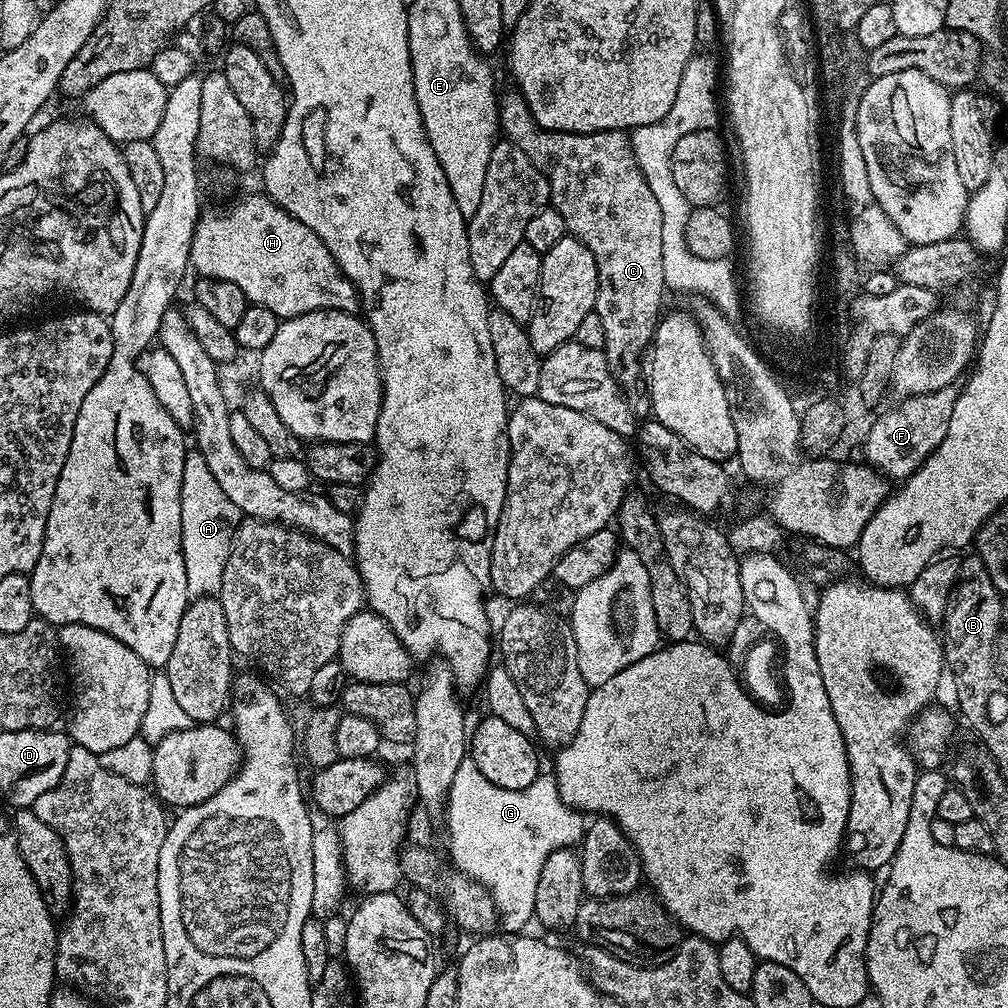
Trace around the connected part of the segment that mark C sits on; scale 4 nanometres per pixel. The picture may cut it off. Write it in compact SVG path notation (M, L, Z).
M515 90L503 93L499 101L499 127L503 135L518 146L538 166L552 190L551 207L557 208L566 222L568 232L582 241L594 254L598 266L598 294L595 312L602 318L606 342L602 349L616 383L628 399L637 418L652 416L652 394L646 379L646 353L653 347L656 325L662 319L660 303L666 285L662 270L662 206L654 198L650 186L632 149L627 131L623 132L547 132L530 114L524 97Z

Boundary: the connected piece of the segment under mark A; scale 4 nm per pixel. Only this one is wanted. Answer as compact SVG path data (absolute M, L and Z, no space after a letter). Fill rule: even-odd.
M192 450L185 455L181 500L183 561L186 563L188 595L191 599L219 595L226 562L235 544L242 515L212 475L206 458L200 451Z

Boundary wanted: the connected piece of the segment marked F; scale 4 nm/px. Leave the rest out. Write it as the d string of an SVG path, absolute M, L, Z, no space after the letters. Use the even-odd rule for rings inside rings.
M943 388L925 396L910 396L901 399L897 408L890 409L881 420L873 422L872 429L868 432L868 441L864 444L865 457L863 456L863 459L889 479L908 479L920 468L921 464L926 462L926 458L930 458L934 454L936 447L946 438L946 430L950 426L956 397L957 393L952 388Z

